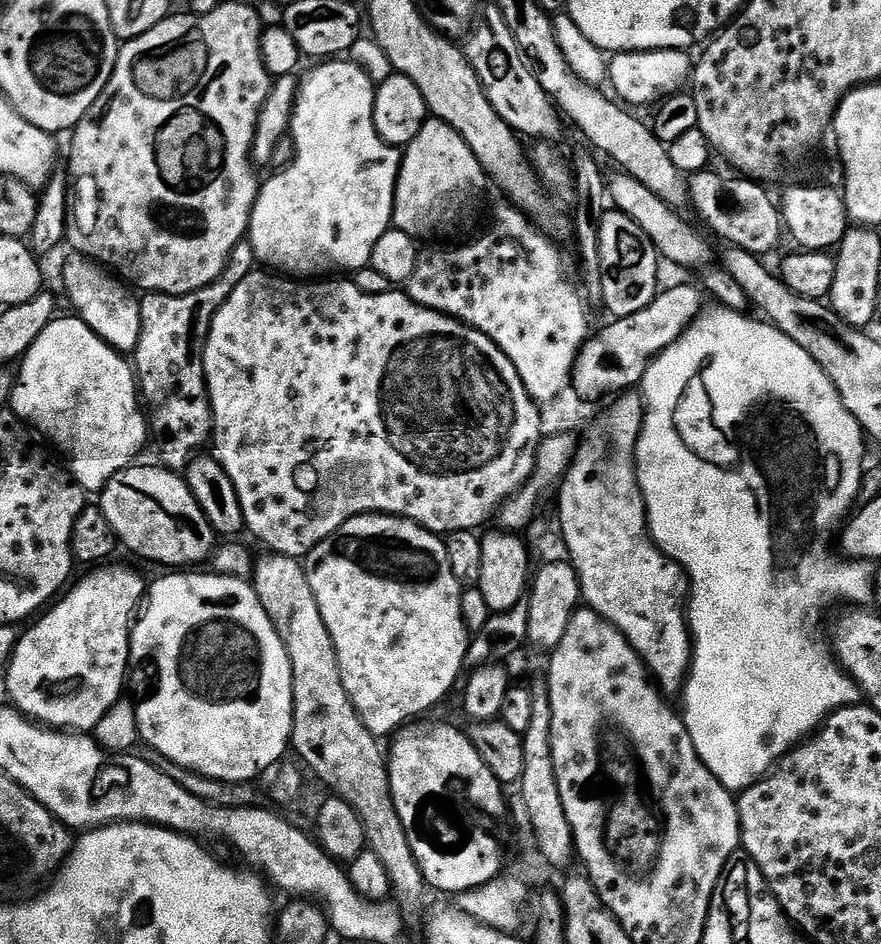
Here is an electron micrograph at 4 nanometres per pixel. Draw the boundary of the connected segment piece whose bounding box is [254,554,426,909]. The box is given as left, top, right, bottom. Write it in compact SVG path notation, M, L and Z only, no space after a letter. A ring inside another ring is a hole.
M264 555L268 556L262 557L261 560L259 557L254 566L254 587L262 606L270 614L278 634L284 640L294 670L296 705L294 706L291 747L302 759L316 768L321 778L336 791L333 793L339 799L345 800L358 814L364 827L367 847L386 866L395 899L403 901L403 907L408 909L414 904L410 898L422 897L424 892L426 893L426 885L422 870L414 858L414 850L410 850L410 838L406 838L406 830L402 826L392 797L385 749L384 752L380 749L381 741L364 725L346 694L346 686L342 686L342 674L338 666L334 642L330 638L330 630L326 630L322 610L318 610L318 598L314 598L314 590L310 590L305 565L295 556Z

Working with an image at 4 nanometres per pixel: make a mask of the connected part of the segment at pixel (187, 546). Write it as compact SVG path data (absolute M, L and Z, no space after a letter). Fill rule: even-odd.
M133 463L123 468L99 493L98 507L106 514L117 541L140 556L165 560L168 566L192 566L195 560L207 561L218 544L218 533L212 529L202 506L196 501L187 479L171 467L155 468L152 464Z

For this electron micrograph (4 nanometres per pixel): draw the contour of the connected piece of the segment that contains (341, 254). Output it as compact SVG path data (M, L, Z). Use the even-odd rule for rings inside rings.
M328 58L317 64L320 65L313 72L306 73L300 80L300 93L292 115L290 140L296 143L296 157L281 172L274 173L268 181L265 179L261 183L260 192L256 195L256 205L252 211L252 222L248 225L247 239L251 243L257 261L265 269L287 274L292 278L324 278L329 274L355 274L361 268L369 267L378 238L382 238L382 234L386 234L386 230L393 227L392 215L396 209L396 189L400 183L401 149L384 141L374 126L374 104L377 90L374 80L372 84L367 70L351 64L348 58Z

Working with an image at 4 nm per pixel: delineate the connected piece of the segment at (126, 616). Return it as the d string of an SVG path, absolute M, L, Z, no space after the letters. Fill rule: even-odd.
M124 568L120 576L115 576L112 572L88 576L66 596L54 606L57 608L50 612L45 611L35 621L37 624L19 637L16 649L6 665L8 696L16 708L39 725L71 730L76 734L88 734L111 714L125 695L124 679L128 676L128 664L130 665L132 625L146 596L146 580L144 584L138 573Z

